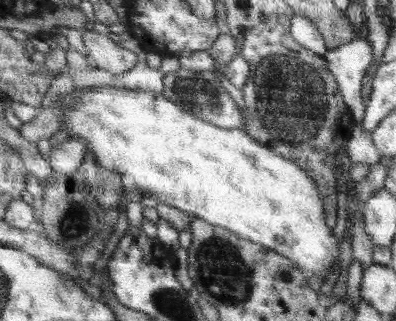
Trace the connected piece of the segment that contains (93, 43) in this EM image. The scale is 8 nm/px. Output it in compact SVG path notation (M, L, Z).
M92 28L86 31L83 39L89 56L98 69L110 70L114 74L126 74L140 63L136 52L124 48L120 43L117 44L108 35L104 35L104 32L102 34Z

